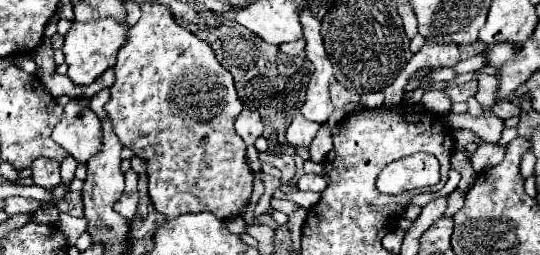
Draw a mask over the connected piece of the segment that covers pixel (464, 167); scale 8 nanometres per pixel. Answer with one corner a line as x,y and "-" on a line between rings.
454,148
454,154
452,154
450,162
452,162
452,168
458,170
460,176
462,176
462,178
460,178
460,184
458,184
458,190
460,190
460,192
468,192
470,186
474,184
474,180
476,180
476,172
474,172
474,168
472,168
470,158
468,158
462,150

